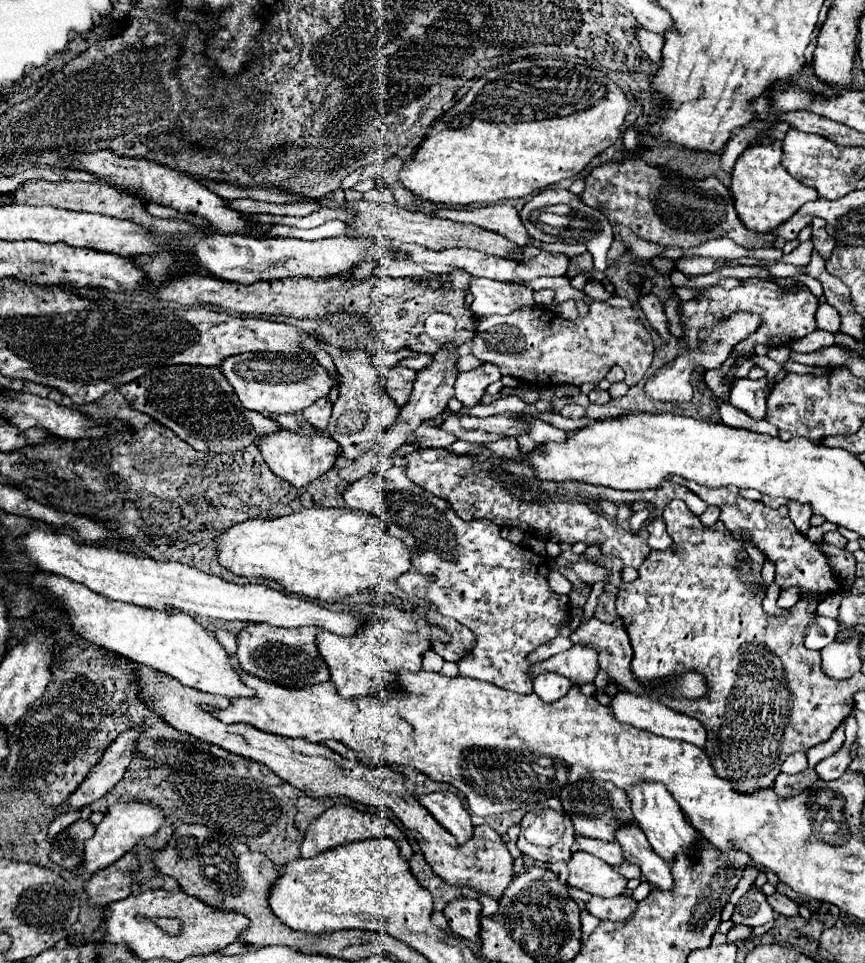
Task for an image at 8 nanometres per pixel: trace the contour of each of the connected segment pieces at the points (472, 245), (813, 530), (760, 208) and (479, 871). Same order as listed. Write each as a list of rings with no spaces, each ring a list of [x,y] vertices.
[[[360,199],[358,203],[344,203],[340,205],[342,209],[350,209],[354,207],[358,211],[358,217],[356,221],[352,223],[352,229],[356,231],[356,235],[374,235],[374,237],[388,237],[390,241],[396,243],[416,243],[416,245],[422,245],[426,249],[432,249],[432,251],[442,251],[442,249],[452,249],[452,247],[468,247],[468,249],[476,249],[476,251],[482,251],[482,253],[488,253],[488,255],[494,255],[494,257],[500,257],[500,259],[512,259],[516,261],[516,251],[518,251],[518,245],[508,241],[506,237],[494,233],[494,231],[488,231],[488,229],[480,229],[476,225],[468,225],[468,223],[456,223],[456,221],[450,221],[450,219],[438,219],[438,217],[430,217],[424,213],[424,225],[423,225],[423,213],[421,211],[411,212],[406,207],[398,207],[398,205],[376,205],[376,203],[370,203],[370,201],[364,201]]]
[[[825,522],[821,526],[811,527],[805,535],[812,541],[820,542],[823,540],[823,536],[825,533],[829,531],[836,531],[837,525],[834,525],[830,522]]]
[[[764,141],[748,147],[736,161],[732,171],[732,195],[736,199],[734,207],[748,225],[748,229],[756,229],[760,233],[768,233],[788,221],[804,203],[816,201],[818,193],[812,187],[802,185],[800,181],[792,179],[788,171],[780,163],[782,159],[782,143],[780,141]]]
[[[136,663],[136,673],[140,675],[138,685],[144,685],[144,701],[172,727],[186,731],[194,735],[196,739],[204,743],[214,743],[230,753],[248,757],[252,761],[258,761],[266,765],[270,771],[274,771],[282,781],[290,783],[292,787],[302,789],[312,799],[328,799],[328,797],[348,797],[356,803],[376,807],[384,805],[388,807],[402,825],[416,837],[418,845],[422,847],[422,853],[434,873],[442,877],[450,885],[468,885],[470,889],[484,893],[492,899],[500,899],[504,889],[508,887],[508,881],[512,881],[512,855],[506,849],[504,839],[488,825],[478,825],[474,829],[474,837],[458,845],[452,835],[448,835],[442,825],[434,821],[434,817],[418,803],[414,793],[410,793],[404,787],[404,775],[394,771],[392,767],[370,767],[360,761],[348,761],[342,755],[334,753],[332,749],[312,743],[308,739],[288,739],[288,737],[276,737],[272,733],[264,733],[260,729],[254,729],[246,723],[222,723],[214,713],[208,713],[204,707],[214,709],[226,709],[230,705],[228,699],[200,693],[196,689],[188,689],[180,685],[176,679],[168,677],[166,673],[148,669],[144,665]]]

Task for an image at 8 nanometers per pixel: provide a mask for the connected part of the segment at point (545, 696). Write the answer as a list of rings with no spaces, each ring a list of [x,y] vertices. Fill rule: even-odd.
[[[542,673],[534,679],[534,693],[544,703],[558,701],[568,693],[570,687],[572,687],[572,681],[568,681],[566,677],[560,677],[558,673]]]

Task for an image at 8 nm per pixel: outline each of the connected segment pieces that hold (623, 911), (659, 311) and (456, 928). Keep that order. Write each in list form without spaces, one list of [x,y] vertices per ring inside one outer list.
[[[618,895],[618,897],[610,897],[610,899],[602,899],[602,897],[592,897],[588,903],[584,903],[584,909],[598,917],[598,919],[608,919],[608,921],[624,921],[626,917],[632,915],[632,911],[636,909],[636,901],[628,895]]]
[[[652,293],[644,295],[638,299],[638,305],[640,309],[644,311],[648,323],[652,325],[652,329],[658,333],[658,337],[662,341],[670,341],[670,331],[668,331],[668,319],[664,315],[664,307],[662,307],[662,301],[658,297],[654,297]]]
[[[458,897],[452,899],[444,907],[444,917],[448,919],[448,927],[454,935],[460,935],[462,939],[468,941],[478,941],[480,939],[480,901],[478,899],[468,899],[468,897]]]

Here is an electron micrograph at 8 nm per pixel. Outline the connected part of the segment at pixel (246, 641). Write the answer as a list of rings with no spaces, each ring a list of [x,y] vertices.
[[[248,625],[238,635],[236,657],[246,673],[282,687],[296,689],[324,683],[330,681],[330,671],[318,651],[318,633],[320,629],[280,629],[272,625]]]

